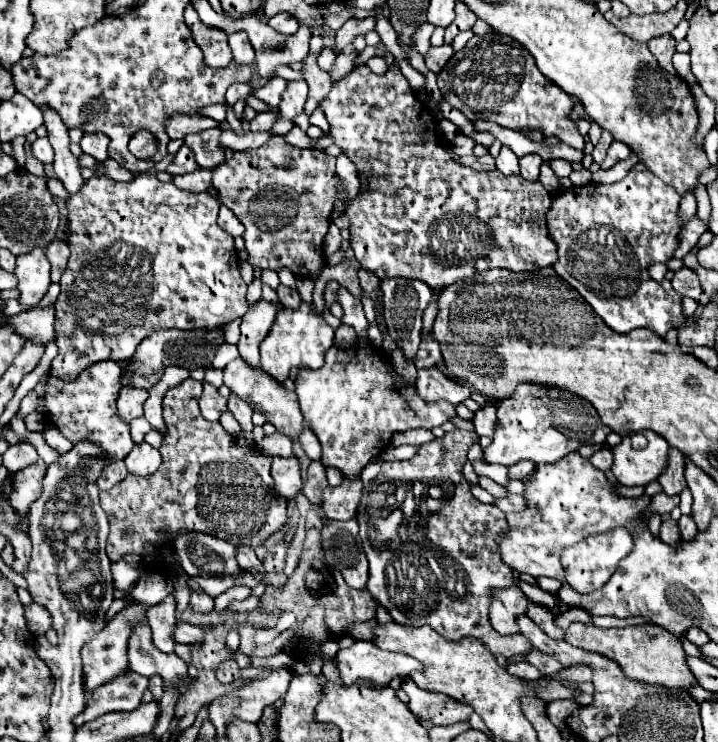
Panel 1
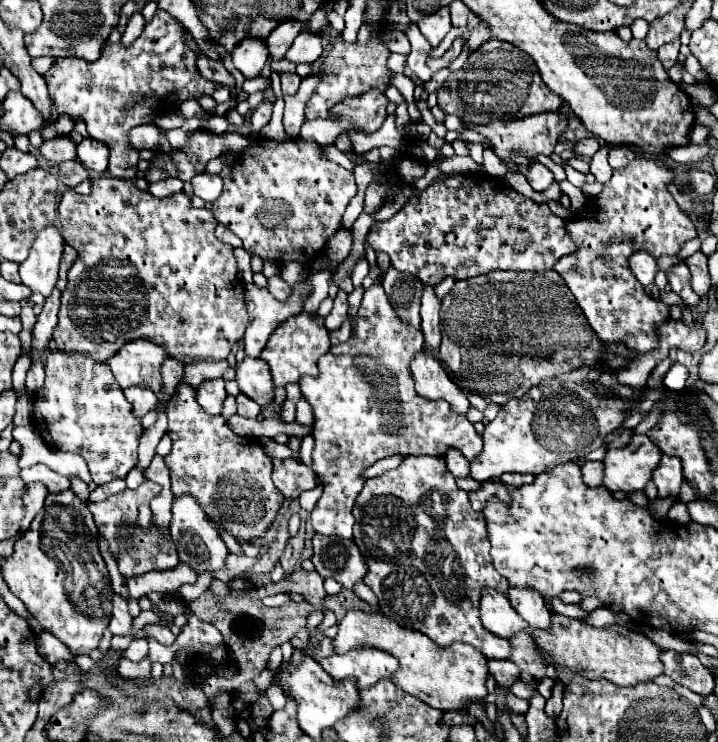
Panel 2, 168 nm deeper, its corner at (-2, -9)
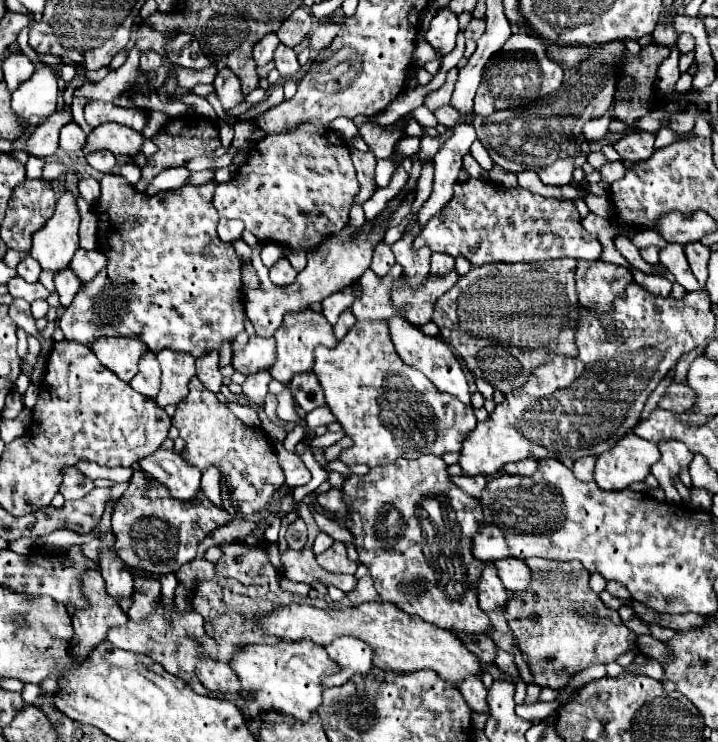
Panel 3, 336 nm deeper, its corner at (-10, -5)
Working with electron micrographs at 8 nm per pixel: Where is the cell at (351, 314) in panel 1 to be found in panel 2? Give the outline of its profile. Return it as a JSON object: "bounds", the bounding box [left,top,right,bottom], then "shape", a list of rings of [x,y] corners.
{"bounds":[326,290,348,330],"shape":[[[338,290],[338,296],[334,298],[334,308],[326,316],[326,328],[336,330],[348,320],[348,294],[344,290]]]}

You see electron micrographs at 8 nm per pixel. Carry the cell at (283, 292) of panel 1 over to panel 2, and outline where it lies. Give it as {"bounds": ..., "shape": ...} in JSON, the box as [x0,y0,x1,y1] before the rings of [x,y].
{"bounds":[268,276,290,300],"shape":[[[274,276],[268,280],[268,290],[278,300],[284,300],[286,296],[290,296],[290,286],[280,276]]]}

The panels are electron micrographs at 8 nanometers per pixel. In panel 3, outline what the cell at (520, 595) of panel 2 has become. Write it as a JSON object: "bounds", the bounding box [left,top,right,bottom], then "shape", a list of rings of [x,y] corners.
{"bounds":[494,558,530,592],"shape":[[[502,558],[502,562],[494,562],[500,580],[510,592],[524,592],[530,584],[530,568],[520,558]]]}

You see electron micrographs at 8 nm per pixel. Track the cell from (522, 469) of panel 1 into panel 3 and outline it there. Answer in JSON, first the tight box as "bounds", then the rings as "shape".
{"bounds":[504,458,538,476],"shape":[[[524,458],[522,462],[512,462],[510,466],[504,466],[504,472],[520,474],[520,476],[530,476],[532,472],[536,472],[536,468],[538,468],[538,460]]]}

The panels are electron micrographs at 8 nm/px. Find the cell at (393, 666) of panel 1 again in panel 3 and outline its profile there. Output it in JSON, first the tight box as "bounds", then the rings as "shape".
{"bounds":[326,636,372,684],"shape":[[[342,636],[336,638],[334,642],[330,642],[330,646],[326,646],[328,656],[338,664],[340,672],[326,678],[328,684],[342,684],[348,682],[348,678],[352,678],[354,674],[368,674],[372,670],[372,648],[356,638],[350,636]]]}

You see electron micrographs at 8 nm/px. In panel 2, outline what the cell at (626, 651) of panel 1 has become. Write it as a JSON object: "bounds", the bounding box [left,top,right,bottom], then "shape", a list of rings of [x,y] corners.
{"bounds":[534,614,662,686],"shape":[[[552,614],[552,628],[548,632],[536,630],[534,642],[542,650],[544,662],[556,662],[572,672],[582,672],[586,678],[604,678],[618,686],[634,686],[638,682],[652,682],[662,674],[662,650],[644,634],[638,634],[624,626],[592,628],[576,618]]]}

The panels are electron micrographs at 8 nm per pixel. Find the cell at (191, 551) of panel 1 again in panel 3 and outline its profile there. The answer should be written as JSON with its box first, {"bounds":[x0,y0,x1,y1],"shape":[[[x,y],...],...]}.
{"bounds":[138,448,202,500],"shape":[[[158,448],[144,456],[138,464],[146,474],[164,484],[178,500],[192,500],[200,492],[202,472],[196,466],[186,464],[186,460],[174,450]]]}

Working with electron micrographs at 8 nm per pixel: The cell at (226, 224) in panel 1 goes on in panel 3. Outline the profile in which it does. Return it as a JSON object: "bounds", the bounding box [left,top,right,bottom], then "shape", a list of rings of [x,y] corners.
{"bounds":[216,218,244,242],"shape":[[[220,218],[218,220],[218,228],[216,228],[218,238],[222,238],[222,242],[234,242],[236,238],[242,236],[242,230],[244,230],[242,222],[228,220],[228,218]]]}

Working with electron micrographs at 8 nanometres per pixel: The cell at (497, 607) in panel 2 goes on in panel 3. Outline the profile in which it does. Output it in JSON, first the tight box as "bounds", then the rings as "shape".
{"bounds":[478,562,508,612],"shape":[[[486,562],[486,570],[482,572],[482,578],[478,582],[478,602],[480,602],[480,608],[484,612],[502,610],[506,600],[508,600],[508,594],[506,594],[506,588],[502,586],[502,580],[498,578],[498,574],[494,570],[494,564]]]}

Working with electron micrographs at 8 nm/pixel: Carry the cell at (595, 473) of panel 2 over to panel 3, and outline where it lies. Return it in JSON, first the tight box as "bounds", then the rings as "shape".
{"bounds":[572,456,596,482],"shape":[[[586,456],[586,458],[578,458],[574,460],[574,466],[572,466],[572,472],[578,480],[584,480],[584,482],[590,482],[594,478],[594,462],[596,458],[594,456]]]}

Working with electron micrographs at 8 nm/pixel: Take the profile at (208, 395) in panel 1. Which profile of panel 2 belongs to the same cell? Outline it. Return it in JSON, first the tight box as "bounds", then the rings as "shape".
{"bounds":[196,378,226,416],"shape":[[[216,378],[216,380],[206,380],[196,388],[196,398],[198,404],[208,412],[218,416],[222,410],[222,402],[226,398],[226,390],[224,390],[224,380]]]}

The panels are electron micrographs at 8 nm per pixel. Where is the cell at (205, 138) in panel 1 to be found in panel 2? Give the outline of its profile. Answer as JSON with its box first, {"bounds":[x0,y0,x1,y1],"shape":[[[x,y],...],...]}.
{"bounds":[192,174,222,202],"shape":[[[198,174],[192,180],[194,194],[206,202],[214,202],[222,194],[222,178],[218,174]]]}

